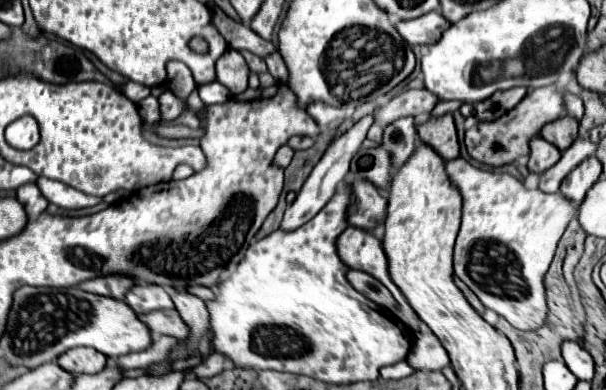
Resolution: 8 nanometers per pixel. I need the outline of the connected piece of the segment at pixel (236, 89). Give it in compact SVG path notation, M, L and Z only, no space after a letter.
M227 49L227 53L223 53L223 57L219 57L217 61L217 81L223 83L231 95L239 95L243 93L249 85L249 67L243 59L241 53Z

